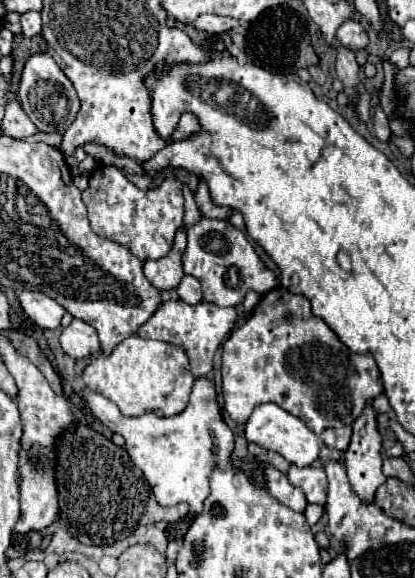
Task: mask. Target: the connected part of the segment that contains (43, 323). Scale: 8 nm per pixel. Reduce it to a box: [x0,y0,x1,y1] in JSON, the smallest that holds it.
[20,290,64,328]

